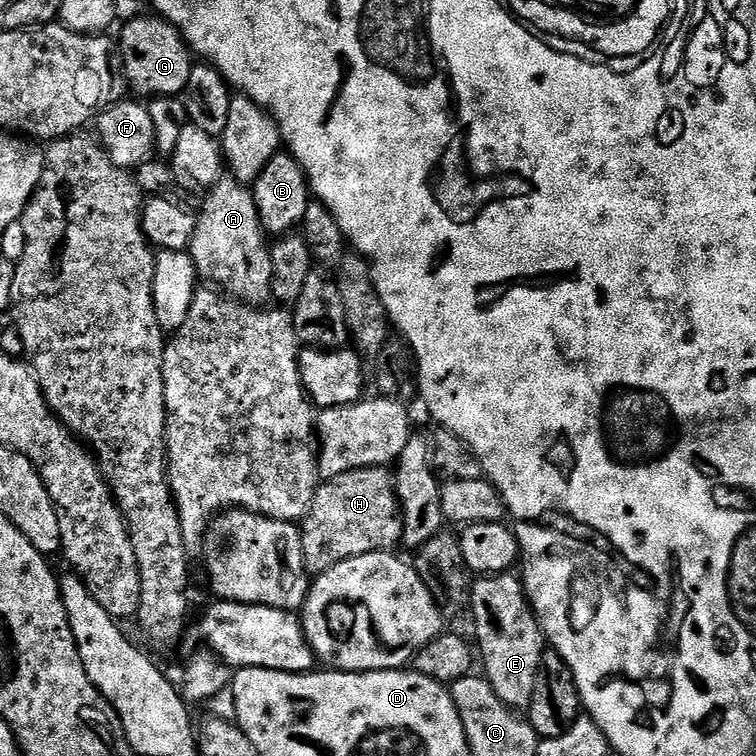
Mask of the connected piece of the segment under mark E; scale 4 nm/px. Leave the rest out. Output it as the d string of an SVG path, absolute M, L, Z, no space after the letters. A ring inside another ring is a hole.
M505 574L502 576L481 576L472 585L472 603L470 617L476 623L476 640L478 656L482 661L483 675L494 686L494 694L502 698L507 708L526 710L534 698L534 686L540 677L540 663L546 651L546 637L540 629L540 621L524 591L524 581L519 575Z

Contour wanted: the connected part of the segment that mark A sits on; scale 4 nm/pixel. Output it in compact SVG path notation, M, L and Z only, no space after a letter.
M221 178L205 196L208 197L196 217L190 249L197 277L201 281L209 280L212 283L209 285L245 304L267 305L273 299L274 262L251 187L235 178Z

